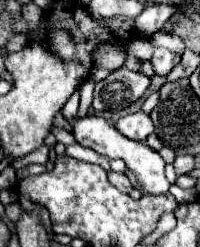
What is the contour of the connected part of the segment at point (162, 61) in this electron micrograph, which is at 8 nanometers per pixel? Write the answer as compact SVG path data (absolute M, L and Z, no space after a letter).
M156 47L150 63L152 63L152 67L154 67L154 73L160 75L160 77L164 77L164 75L170 73L170 69L172 69L174 65L180 63L180 55L176 55L176 53L168 51L168 49Z

